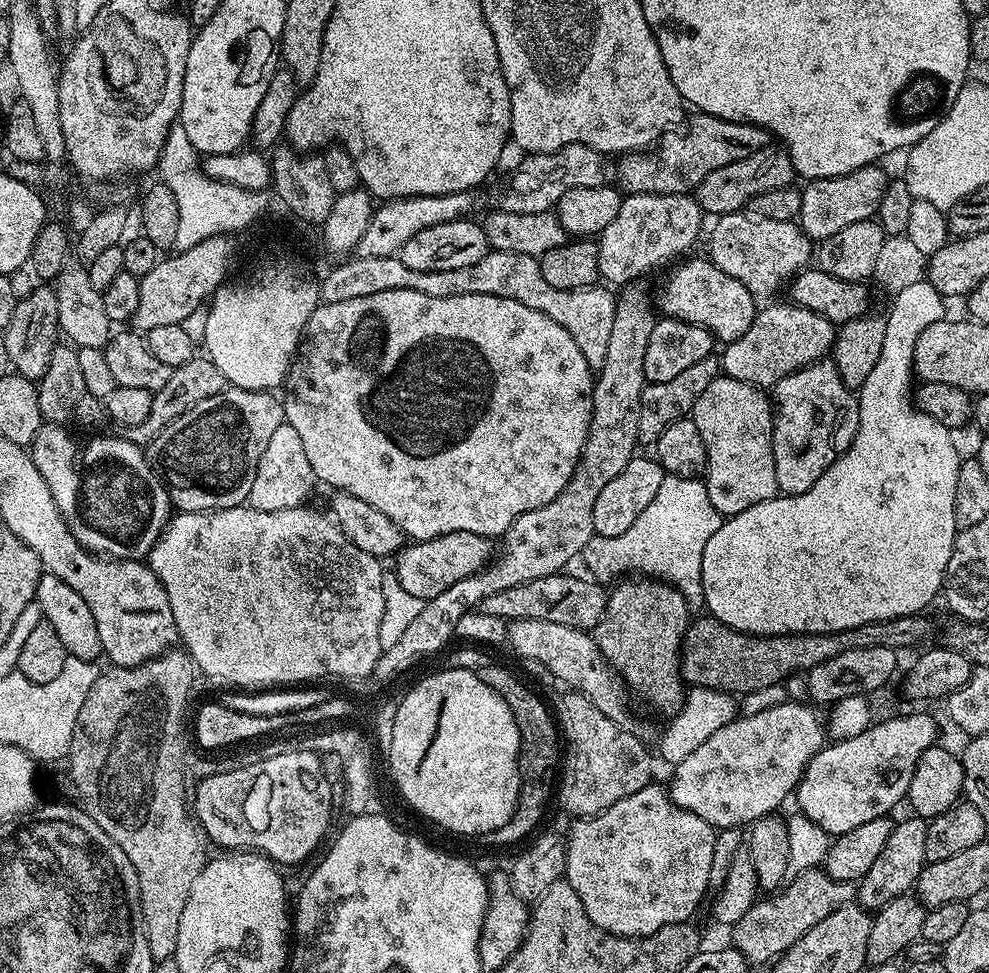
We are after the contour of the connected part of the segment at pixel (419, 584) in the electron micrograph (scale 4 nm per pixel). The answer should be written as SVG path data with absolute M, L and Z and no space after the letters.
M455 532L429 540L417 540L396 553L394 574L402 588L414 594L414 598L422 601L438 598L438 594L454 586L454 582L462 582L462 578L470 578L470 574L484 571L494 556L492 544L493 541L489 537L469 532Z

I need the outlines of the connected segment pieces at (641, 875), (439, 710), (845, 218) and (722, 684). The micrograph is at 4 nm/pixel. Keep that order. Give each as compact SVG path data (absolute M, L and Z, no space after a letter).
M659 783L647 784L638 794L630 794L630 798L622 798L622 802L614 802L606 810L596 816L576 818L571 821L572 829L566 835L566 862L564 863L564 876L570 886L574 886L574 894L582 898L582 906L586 906L586 914L590 914L590 922L604 932L615 936L653 936L662 926L667 924L683 924L693 919L692 915L700 908L704 895L710 891L710 862L714 862L714 842L717 829L708 824L698 814L690 814L690 810L682 810L671 798L667 787L659 788Z
M444 668L440 676L418 681L398 701L402 710L396 715L396 740L393 750L386 755L386 768L389 773L392 771L392 780L401 798L418 815L460 836L484 838L506 826L520 798L520 731L504 699L480 680L479 671Z
M879 163L867 164L858 170L850 170L850 174L809 180L803 185L798 223L809 240L825 240L830 238L830 234L838 234L838 230L845 226L854 226L854 222L873 219L879 213L882 194L886 194L890 179L889 173L884 173L880 167Z
M701 614L700 617L693 619L688 625L684 641L680 644L680 674L685 685L694 688L713 688L719 692L735 694L737 697L744 696L747 692L764 692L767 688L772 688L775 684L780 684L787 678L791 672L807 673L809 668L818 666L818 662L826 662L830 658L834 658L838 654L842 654L846 650L866 650L866 646L886 646L903 650L903 648L912 648L915 644L920 644L928 636L928 620L927 615L917 614L914 616L903 616L902 618L894 618L893 620L883 620L882 622L866 622L866 626L854 626L850 630L842 630L841 632L797 632L791 636L751 636L748 632L739 632L730 626L726 626L722 622L718 622L714 617L707 614Z

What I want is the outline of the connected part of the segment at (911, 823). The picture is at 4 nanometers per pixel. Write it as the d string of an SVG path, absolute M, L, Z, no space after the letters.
M911 818L893 823L890 830L890 838L886 841L886 847L882 854L878 854L876 861L870 865L870 870L856 884L856 900L861 908L879 910L886 906L886 902L894 902L894 898L907 896L913 891L922 874L926 858L926 830L928 821L923 818Z

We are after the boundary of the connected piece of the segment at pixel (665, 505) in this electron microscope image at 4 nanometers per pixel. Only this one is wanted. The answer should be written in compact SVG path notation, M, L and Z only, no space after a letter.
M665 475L657 496L650 506L646 506L646 510L642 510L634 526L630 526L626 534L617 536L594 534L584 548L582 561L597 581L615 581L625 574L639 574L644 578L671 584L685 596L689 605L696 606L704 595L702 550L706 550L706 542L710 542L721 522L721 514L711 505L703 479Z

